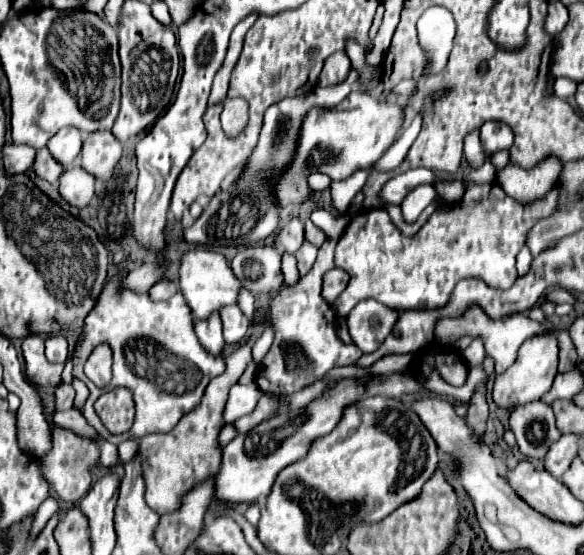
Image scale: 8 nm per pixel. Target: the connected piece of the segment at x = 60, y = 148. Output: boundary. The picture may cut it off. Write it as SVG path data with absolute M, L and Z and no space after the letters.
M61 128L47 144L51 156L63 166L73 166L81 150L81 132L77 128Z

